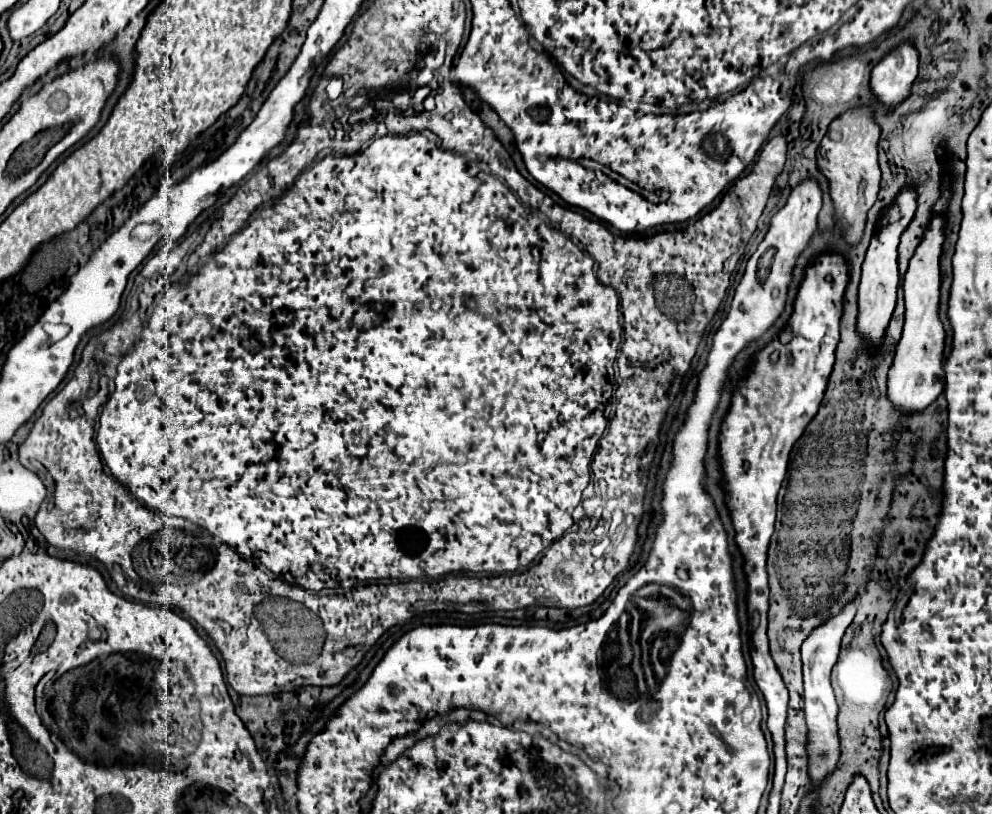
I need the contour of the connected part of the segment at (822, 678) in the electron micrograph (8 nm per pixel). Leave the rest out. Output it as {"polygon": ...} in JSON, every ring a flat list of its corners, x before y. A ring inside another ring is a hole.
{"polygon":[[859,594,853,596,851,602,843,604,839,614,833,618,827,618,823,624,819,624,815,630,811,630,809,638,801,646,801,658,803,658,803,680,805,680,805,716,807,716,807,728,809,728,809,776,817,788,825,784,825,780,835,770,837,758,839,758,839,736,837,736,837,702,833,696,833,688,829,684,829,674,833,664,837,662,839,644,847,630,847,626,853,622,855,612,859,604]]}

